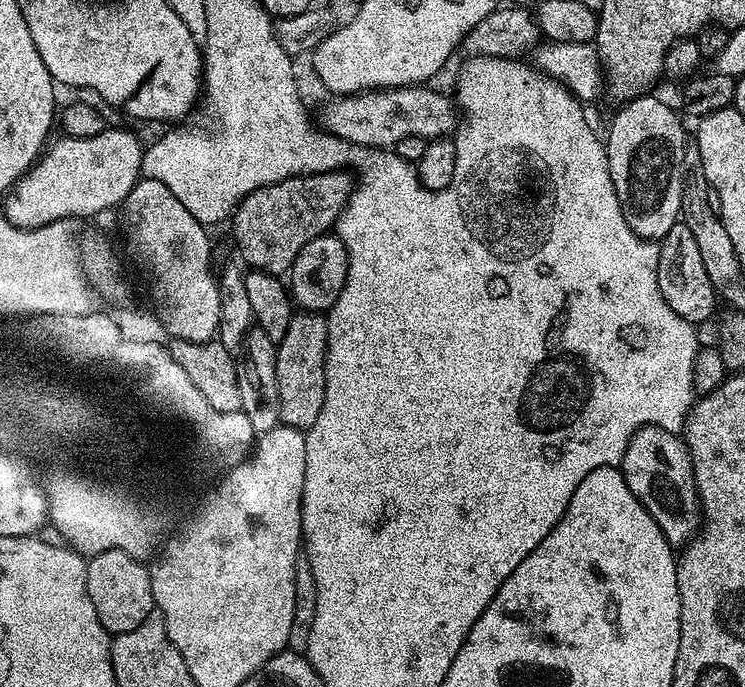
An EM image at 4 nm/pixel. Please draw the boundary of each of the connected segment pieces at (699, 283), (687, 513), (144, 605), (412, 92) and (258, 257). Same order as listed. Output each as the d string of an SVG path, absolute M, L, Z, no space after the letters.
M683 222L670 226L663 240L659 241L659 246L658 290L662 298L666 298L666 306L670 306L670 310L674 310L678 318L690 322L693 326L713 319L717 311L718 297L712 288L710 274L706 274L706 265L702 262L701 252L698 251L698 242L694 239L694 234L690 234L690 226Z
M648 424L645 428L640 428L633 434L626 446L622 471L626 486L630 486L630 490L642 502L642 506L646 506L650 518L658 522L664 537L674 546L687 545L688 541L696 535L702 520L698 515L698 497L692 459L683 439L677 433L662 430L656 424Z
M106 550L87 561L86 590L94 610L98 610L98 622L106 626L109 634L129 632L134 626L146 622L146 618L155 609L152 593L152 573L141 561L122 554L122 550Z
M432 86L385 88L344 94L332 98L325 106L319 123L323 131L362 148L392 150L406 138L418 138L427 142L451 137L458 128L457 105L449 97L448 101L442 93L428 87Z
M351 171L311 172L309 176L285 176L273 184L263 184L258 190L250 192L234 209L236 217L232 220L232 232L236 235L236 248L239 259L249 269L273 274L284 274L291 269L294 258L298 258L298 250L306 246L306 242L314 242L314 238L325 235L340 219L348 199L352 197L354 176Z

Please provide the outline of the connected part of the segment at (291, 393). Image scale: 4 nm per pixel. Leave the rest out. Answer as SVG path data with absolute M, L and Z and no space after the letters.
M305 311L293 315L290 327L286 329L286 338L279 340L276 346L281 424L307 430L318 422L318 418L324 412L322 398L326 390L328 346L328 322L323 315Z

